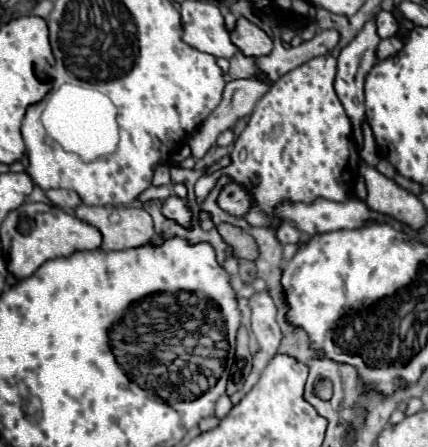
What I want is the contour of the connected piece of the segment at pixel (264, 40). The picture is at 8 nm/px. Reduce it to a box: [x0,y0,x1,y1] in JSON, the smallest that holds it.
[232,17,272,57]

